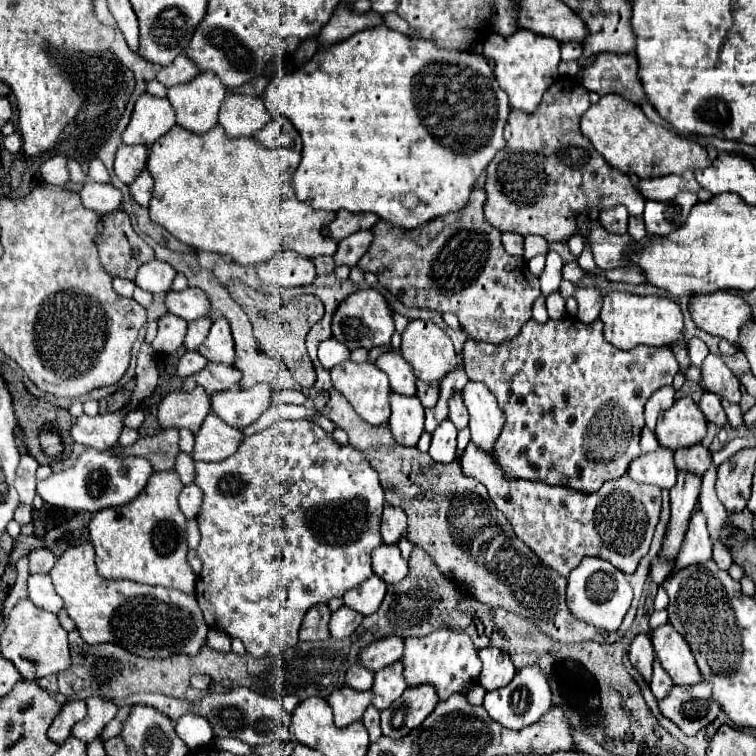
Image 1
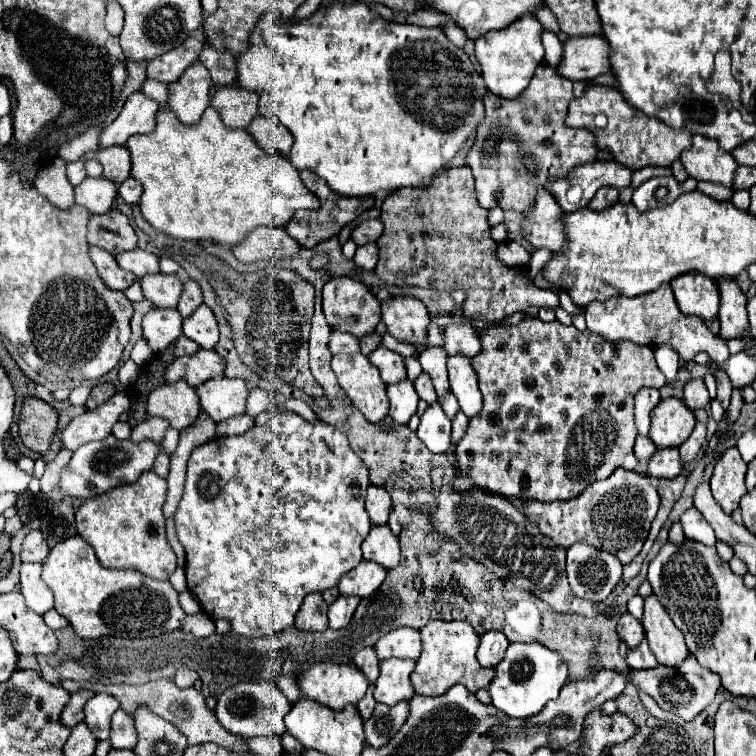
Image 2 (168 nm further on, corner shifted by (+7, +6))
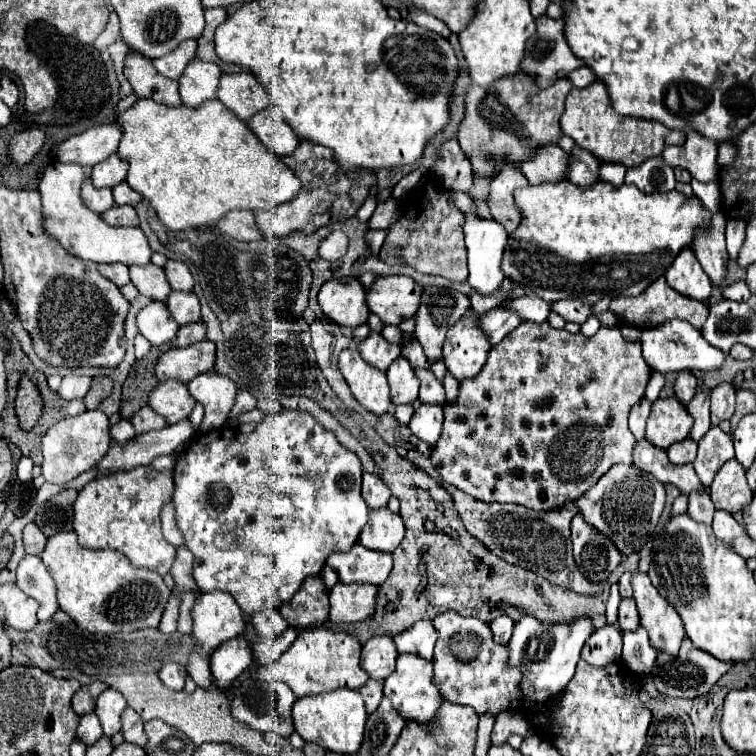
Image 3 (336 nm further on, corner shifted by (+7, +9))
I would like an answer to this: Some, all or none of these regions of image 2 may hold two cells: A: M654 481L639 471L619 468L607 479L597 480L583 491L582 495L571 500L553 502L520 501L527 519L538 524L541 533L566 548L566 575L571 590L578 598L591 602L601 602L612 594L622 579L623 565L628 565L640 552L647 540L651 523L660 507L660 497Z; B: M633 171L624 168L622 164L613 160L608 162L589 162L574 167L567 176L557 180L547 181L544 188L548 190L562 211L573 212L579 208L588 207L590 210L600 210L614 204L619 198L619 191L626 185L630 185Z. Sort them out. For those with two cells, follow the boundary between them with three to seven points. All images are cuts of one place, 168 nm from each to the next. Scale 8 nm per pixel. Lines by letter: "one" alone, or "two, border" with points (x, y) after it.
A: two, border (566, 549), (576, 541), (586, 541), (604, 551), (608, 551), (622, 565)
B: two, border (618, 191), (613, 186), (602, 186), (587, 202), (588, 206)

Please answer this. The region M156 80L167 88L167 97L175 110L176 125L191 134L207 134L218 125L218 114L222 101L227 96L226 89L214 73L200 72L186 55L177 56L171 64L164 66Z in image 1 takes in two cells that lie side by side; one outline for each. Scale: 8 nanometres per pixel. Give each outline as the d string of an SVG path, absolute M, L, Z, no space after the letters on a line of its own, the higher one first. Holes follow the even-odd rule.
M183 54L177 56L171 64L164 66L158 71L156 80L166 86L166 88L171 88L171 86L177 86L177 84L191 82L191 80L194 80L200 73L198 67L194 65L194 62L191 62L191 60Z
M201 72L186 84L167 88L175 110L176 125L191 134L207 134L218 125L218 114L226 89L214 73Z

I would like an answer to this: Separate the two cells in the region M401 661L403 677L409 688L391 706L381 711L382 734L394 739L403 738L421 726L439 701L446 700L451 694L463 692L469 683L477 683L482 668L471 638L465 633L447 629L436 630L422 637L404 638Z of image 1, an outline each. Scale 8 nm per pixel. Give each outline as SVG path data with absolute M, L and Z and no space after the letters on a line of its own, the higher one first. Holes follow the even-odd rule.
M436 630L422 637L406 637L403 639L403 677L409 686L421 686L433 684L441 700L446 700L451 694L461 693L469 683L477 683L477 678L482 668L482 662L478 651L474 649L474 643L465 633L457 633L452 630Z
M433 684L409 686L391 706L381 711L381 729L388 738L403 738L430 717L440 701Z

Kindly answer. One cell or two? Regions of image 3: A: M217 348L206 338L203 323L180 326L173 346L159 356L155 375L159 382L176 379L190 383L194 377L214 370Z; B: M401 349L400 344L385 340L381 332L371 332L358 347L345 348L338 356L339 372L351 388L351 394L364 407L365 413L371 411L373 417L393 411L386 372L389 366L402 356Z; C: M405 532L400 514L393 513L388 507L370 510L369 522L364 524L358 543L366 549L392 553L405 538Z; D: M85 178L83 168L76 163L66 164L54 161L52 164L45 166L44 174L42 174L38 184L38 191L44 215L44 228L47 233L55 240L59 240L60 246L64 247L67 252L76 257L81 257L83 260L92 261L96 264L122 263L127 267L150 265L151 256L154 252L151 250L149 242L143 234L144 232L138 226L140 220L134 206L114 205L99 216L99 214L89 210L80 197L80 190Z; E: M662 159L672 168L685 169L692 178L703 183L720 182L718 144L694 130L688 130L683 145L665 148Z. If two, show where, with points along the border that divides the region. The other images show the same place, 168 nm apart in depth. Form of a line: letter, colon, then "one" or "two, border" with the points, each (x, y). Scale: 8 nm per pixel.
A: two, border (205, 339), (184, 347), (173, 345)
B: two, border (357, 347), (358, 352), (365, 361), (385, 372)
C: one
D: two, border (100, 216), (111, 226), (138, 226)
E: one

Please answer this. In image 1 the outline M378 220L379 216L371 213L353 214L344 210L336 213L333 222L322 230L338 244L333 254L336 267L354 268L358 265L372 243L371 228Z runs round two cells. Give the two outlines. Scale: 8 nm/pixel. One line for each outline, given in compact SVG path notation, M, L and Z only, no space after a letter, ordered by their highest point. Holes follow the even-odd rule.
M339 211L336 213L333 222L325 226L325 233L327 237L336 240L344 240L351 234L358 233L360 231L371 231L372 226L378 222L379 216L371 213L353 214L347 213L347 211Z
M360 231L351 234L344 240L339 240L337 249L333 254L336 267L354 268L357 266L360 258L368 251L372 239L371 231Z

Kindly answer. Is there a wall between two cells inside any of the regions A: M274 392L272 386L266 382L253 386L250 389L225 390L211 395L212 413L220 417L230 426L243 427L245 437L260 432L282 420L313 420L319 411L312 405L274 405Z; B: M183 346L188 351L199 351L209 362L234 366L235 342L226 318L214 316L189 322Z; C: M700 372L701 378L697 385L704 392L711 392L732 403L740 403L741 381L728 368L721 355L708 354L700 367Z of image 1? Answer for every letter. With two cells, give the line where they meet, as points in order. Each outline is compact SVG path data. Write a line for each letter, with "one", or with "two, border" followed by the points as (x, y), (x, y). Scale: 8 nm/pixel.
A: two, border (273, 404), (254, 422), (243, 427)
B: two, border (213, 319), (207, 335), (199, 350)
C: one

